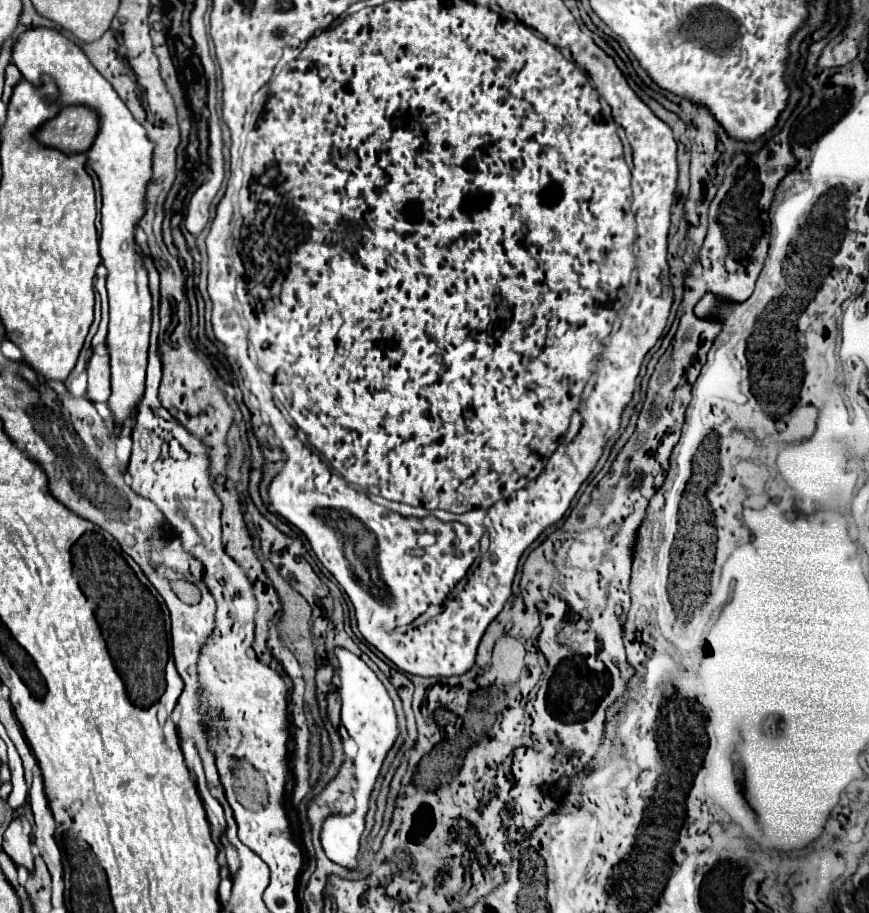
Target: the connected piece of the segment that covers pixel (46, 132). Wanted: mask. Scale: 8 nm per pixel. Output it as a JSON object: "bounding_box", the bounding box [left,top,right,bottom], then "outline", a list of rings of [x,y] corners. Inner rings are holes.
{"bounding_box":[37,107,99,153],"outline":[[[63,107],[55,119],[41,127],[37,137],[45,145],[65,153],[85,153],[95,139],[95,131],[99,131],[95,111],[87,111],[87,107]]]}

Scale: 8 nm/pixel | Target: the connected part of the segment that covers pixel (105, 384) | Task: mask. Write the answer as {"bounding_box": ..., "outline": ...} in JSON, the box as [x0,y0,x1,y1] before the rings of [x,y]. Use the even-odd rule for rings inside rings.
{"bounding_box":[87,345,111,403],"outline":[[[101,345],[93,351],[93,357],[87,365],[87,375],[89,375],[89,383],[87,383],[87,399],[97,403],[107,403],[109,395],[111,395],[111,387],[109,387],[109,353],[107,347]]]}

